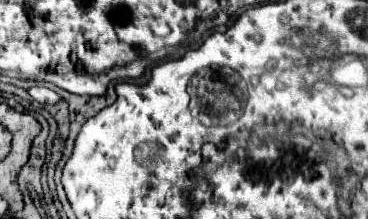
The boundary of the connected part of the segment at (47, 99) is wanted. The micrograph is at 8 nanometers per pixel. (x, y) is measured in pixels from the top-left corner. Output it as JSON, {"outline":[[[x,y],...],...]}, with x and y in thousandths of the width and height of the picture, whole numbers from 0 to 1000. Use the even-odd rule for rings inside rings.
{"outline":[[[87,397],[87,406],[76,406],[76,425],[82,425],[103,470],[136,470],[136,479],[147,479],[147,470],[163,461],[163,434],[158,434],[152,416],[130,406],[130,397]]]}

